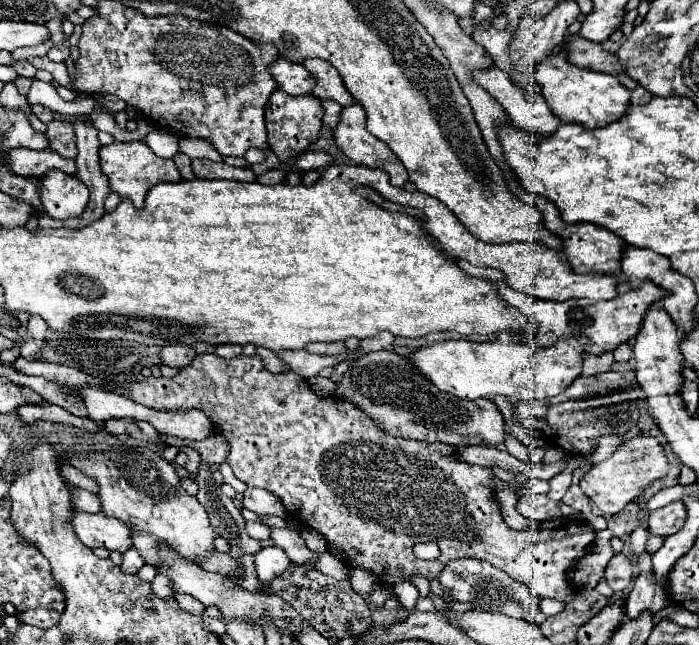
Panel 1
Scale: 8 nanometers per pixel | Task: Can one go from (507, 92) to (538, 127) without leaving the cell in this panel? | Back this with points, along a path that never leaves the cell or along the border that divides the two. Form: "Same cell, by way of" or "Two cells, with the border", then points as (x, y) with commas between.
Same cell, by way of (532, 122)

